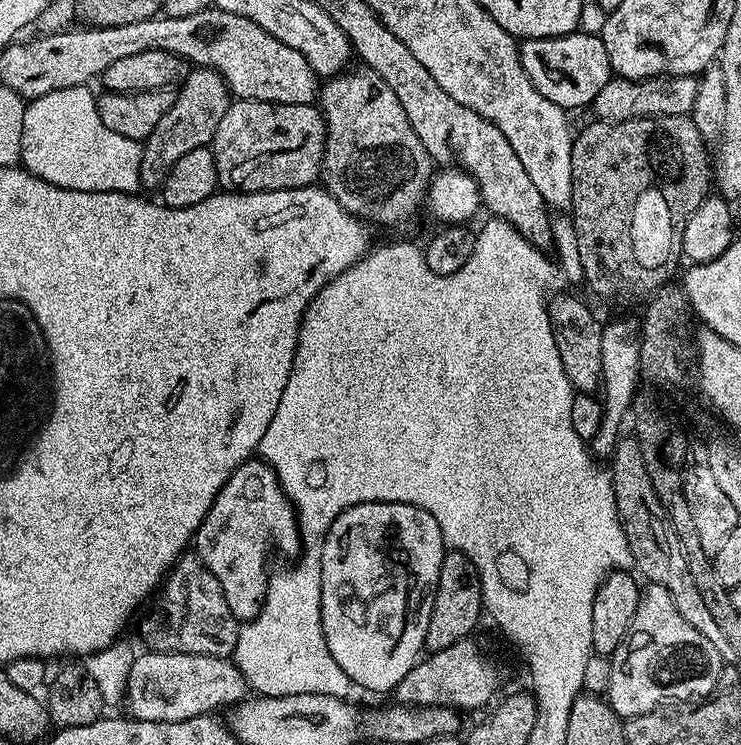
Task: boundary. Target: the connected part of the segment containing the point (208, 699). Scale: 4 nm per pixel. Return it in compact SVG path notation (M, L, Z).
M144 650L137 655L130 666L126 681L127 715L134 720L146 722L182 722L195 716L215 713L216 708L231 709L233 704L241 704L249 699L250 689L242 670L238 670L235 659L206 657L202 654L166 653Z

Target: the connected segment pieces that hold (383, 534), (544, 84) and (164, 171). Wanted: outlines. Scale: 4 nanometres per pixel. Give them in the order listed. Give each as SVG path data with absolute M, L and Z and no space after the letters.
M366 502L350 506L330 526L320 547L322 558L322 634L334 662L358 689L391 693L410 674L425 651L426 626L438 586L446 545L438 522L426 510L398 502Z
M577 30L567 36L521 39L518 47L522 70L526 70L538 94L542 94L542 98L550 98L550 102L565 110L587 109L598 90L602 90L602 86L606 86L606 82L614 76L606 46L599 35L593 33L591 36L588 32Z
M193 67L184 77L176 92L176 101L170 110L154 126L154 130L142 142L142 162L139 166L140 185L143 189L159 189L168 177L170 169L178 158L211 145L214 130L222 122L230 103L230 93L224 79L213 68Z

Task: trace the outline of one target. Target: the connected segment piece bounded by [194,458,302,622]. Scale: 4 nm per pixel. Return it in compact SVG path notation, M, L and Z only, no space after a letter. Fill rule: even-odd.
M253 458L238 466L238 470L234 470L226 486L222 486L194 537L195 555L199 557L206 570L218 580L218 585L225 594L226 603L239 622L247 622L255 618L264 604L270 575L268 555L271 554L272 547L276 547L284 556L295 557L302 548L300 521L296 509L285 496L272 465L264 463L259 458Z

